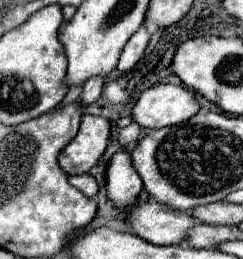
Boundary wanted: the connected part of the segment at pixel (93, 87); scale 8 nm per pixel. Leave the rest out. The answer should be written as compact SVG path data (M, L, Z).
M92 77L90 81L86 81L80 93L80 107L88 107L90 103L94 103L100 97L102 85L104 85L104 77Z

